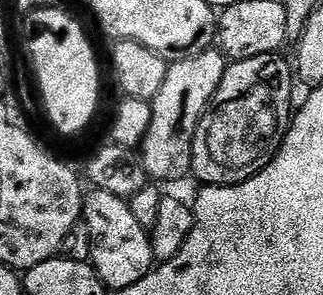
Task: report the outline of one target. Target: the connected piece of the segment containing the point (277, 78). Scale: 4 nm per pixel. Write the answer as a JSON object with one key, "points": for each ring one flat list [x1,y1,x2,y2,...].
{"points":[[278,53,248,57,233,60,227,66,196,129,192,149,192,175,199,179,199,184,207,187,234,187,237,183,243,183,260,170,263,160,273,156,282,146,296,107,296,75,291,60,289,63,282,57]]}

